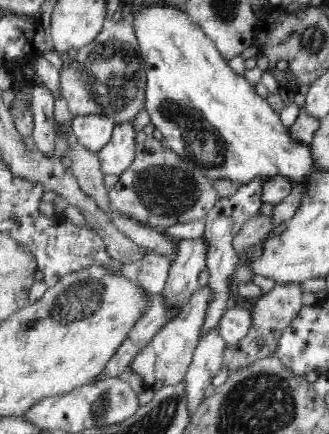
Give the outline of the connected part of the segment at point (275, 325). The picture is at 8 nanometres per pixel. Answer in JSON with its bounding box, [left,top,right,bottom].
[224,283,302,372]

